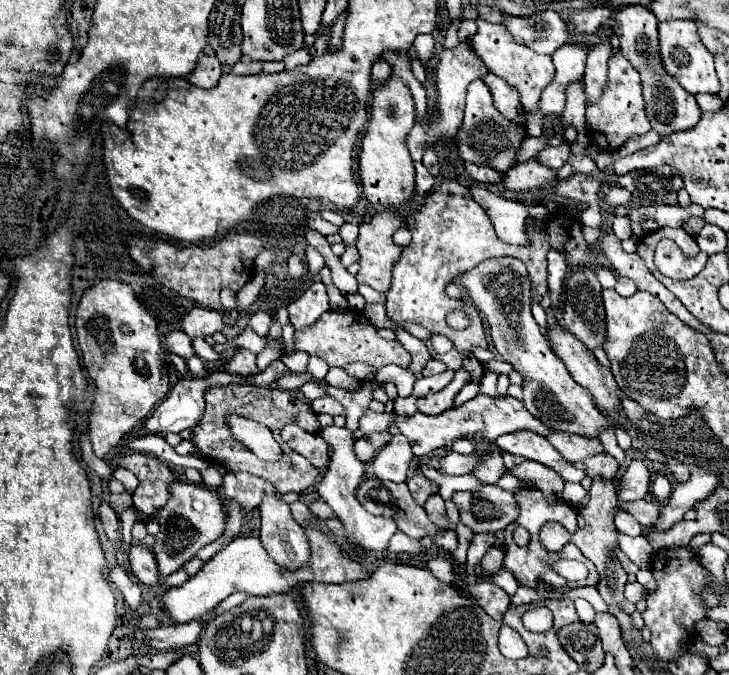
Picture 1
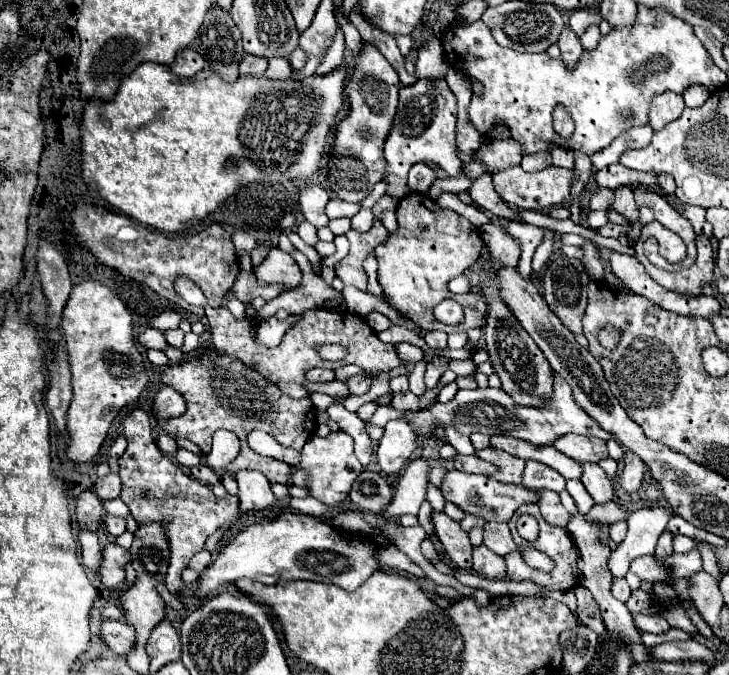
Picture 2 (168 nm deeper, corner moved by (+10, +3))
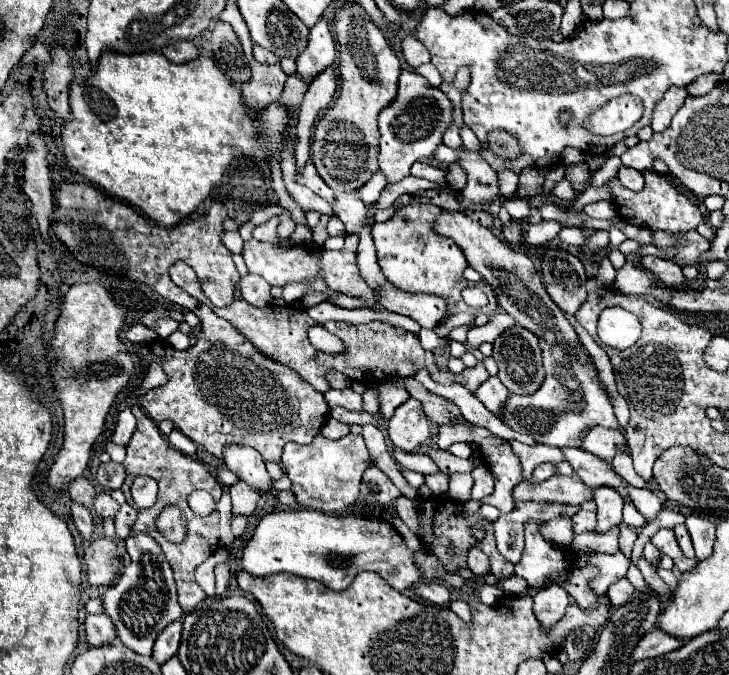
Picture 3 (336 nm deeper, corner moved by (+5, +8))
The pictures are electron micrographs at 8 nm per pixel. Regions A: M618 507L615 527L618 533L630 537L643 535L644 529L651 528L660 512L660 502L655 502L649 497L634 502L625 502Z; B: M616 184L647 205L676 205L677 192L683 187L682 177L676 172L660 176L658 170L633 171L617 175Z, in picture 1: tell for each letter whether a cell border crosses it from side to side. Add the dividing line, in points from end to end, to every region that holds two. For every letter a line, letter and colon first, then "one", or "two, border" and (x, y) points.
A: two, border (619, 510), (627, 511), (645, 528)
B: one

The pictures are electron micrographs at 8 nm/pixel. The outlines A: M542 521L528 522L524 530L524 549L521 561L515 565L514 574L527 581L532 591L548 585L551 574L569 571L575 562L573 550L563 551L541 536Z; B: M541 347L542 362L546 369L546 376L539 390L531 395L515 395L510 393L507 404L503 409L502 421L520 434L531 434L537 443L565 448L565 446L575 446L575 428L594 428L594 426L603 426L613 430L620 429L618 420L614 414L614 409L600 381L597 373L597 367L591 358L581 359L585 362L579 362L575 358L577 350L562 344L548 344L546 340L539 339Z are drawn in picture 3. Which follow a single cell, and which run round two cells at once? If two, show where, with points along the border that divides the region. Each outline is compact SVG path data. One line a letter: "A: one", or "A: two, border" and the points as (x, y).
A: one
B: one

